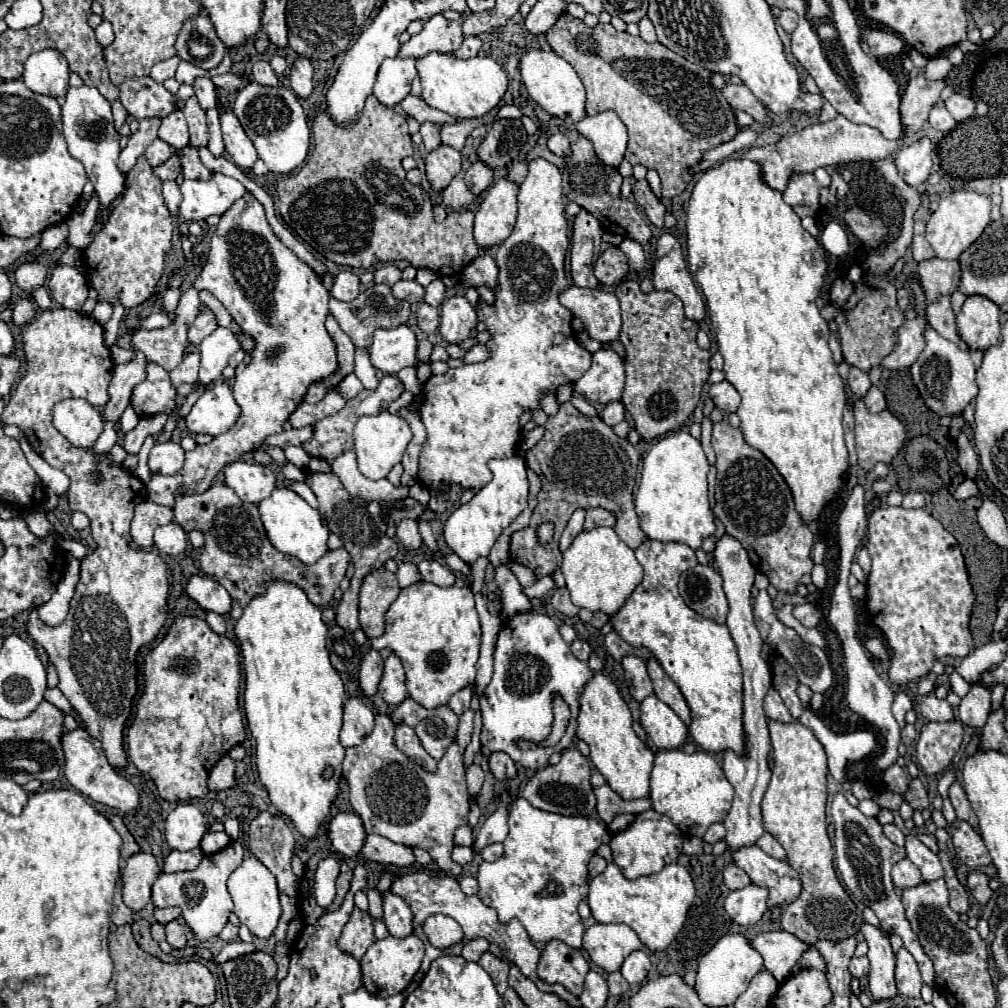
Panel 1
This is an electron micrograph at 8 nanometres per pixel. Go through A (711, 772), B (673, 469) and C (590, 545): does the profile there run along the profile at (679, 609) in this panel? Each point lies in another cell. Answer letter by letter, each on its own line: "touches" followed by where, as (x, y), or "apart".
A: touches (706, 751)
B: touches (672, 542)
C: touches (636, 585)

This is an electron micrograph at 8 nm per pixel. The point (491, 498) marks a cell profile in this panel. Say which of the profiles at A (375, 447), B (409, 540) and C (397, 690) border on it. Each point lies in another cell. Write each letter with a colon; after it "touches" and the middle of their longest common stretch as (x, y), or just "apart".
A: apart
B: apart
C: apart

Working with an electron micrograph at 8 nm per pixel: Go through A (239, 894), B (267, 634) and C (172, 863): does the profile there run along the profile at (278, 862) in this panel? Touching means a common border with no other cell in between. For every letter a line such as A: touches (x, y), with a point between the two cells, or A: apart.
A: touches (268, 870)
B: touches (286, 818)
C: apart

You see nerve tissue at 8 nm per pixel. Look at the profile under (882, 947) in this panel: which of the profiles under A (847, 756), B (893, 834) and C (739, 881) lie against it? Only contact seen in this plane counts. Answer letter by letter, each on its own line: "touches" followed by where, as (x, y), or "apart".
A: apart
B: apart
C: apart

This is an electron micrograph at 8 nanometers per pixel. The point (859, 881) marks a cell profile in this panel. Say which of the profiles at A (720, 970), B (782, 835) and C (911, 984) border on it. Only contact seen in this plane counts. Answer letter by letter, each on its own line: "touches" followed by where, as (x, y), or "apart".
A: apart
B: touches (835, 867)
C: touches (916, 963)

